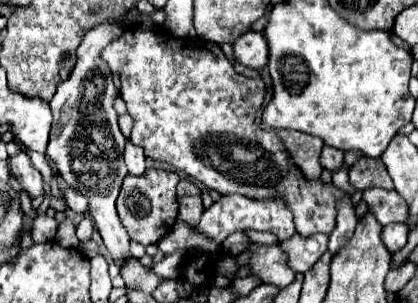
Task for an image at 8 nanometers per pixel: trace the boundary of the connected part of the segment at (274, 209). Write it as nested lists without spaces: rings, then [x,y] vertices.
[[[223,195],[219,201],[215,201],[209,209],[203,211],[201,221],[195,225],[195,229],[213,239],[215,243],[223,243],[231,233],[235,231],[269,231],[279,237],[279,241],[285,241],[285,237],[295,233],[293,225],[293,213],[287,209],[287,203],[281,197],[269,197],[269,199],[249,199],[243,195]]]

